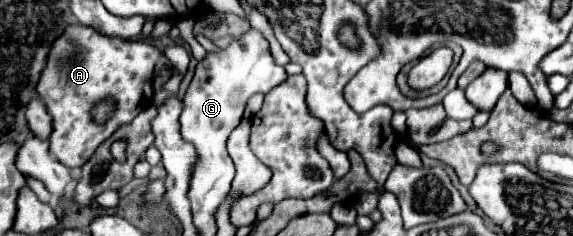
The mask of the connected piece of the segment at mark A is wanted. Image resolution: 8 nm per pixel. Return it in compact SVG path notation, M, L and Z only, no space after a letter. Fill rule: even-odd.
M69 25L65 33L51 43L47 63L37 83L39 97L45 101L47 113L53 119L53 131L49 135L51 155L65 167L81 167L105 139L121 125L131 123L149 105L151 75L159 59L161 51L147 39L107 37L87 25ZM107 95L119 101L117 123L95 125L89 119L89 109Z

